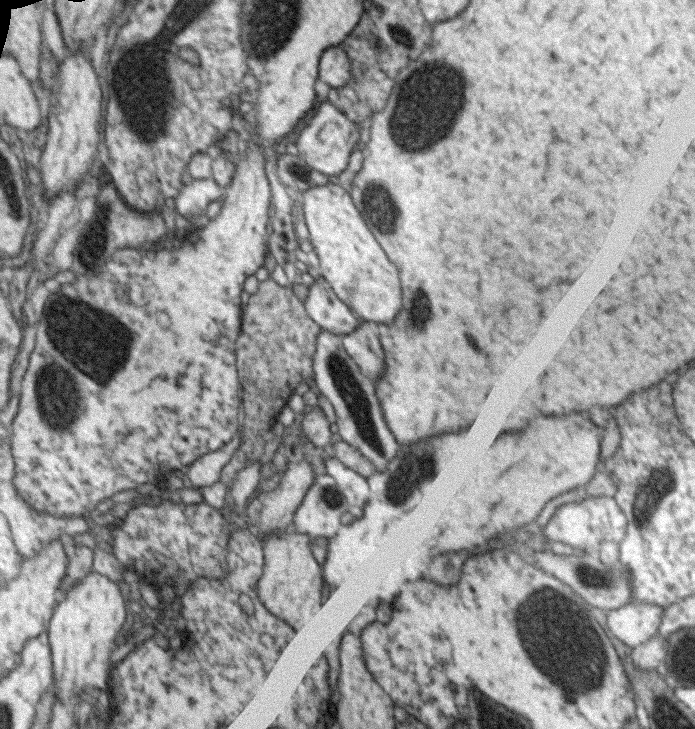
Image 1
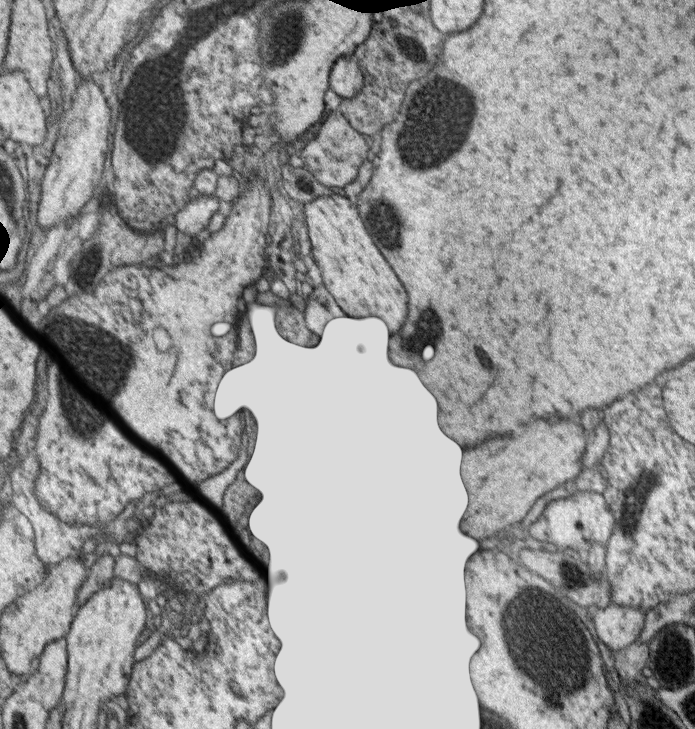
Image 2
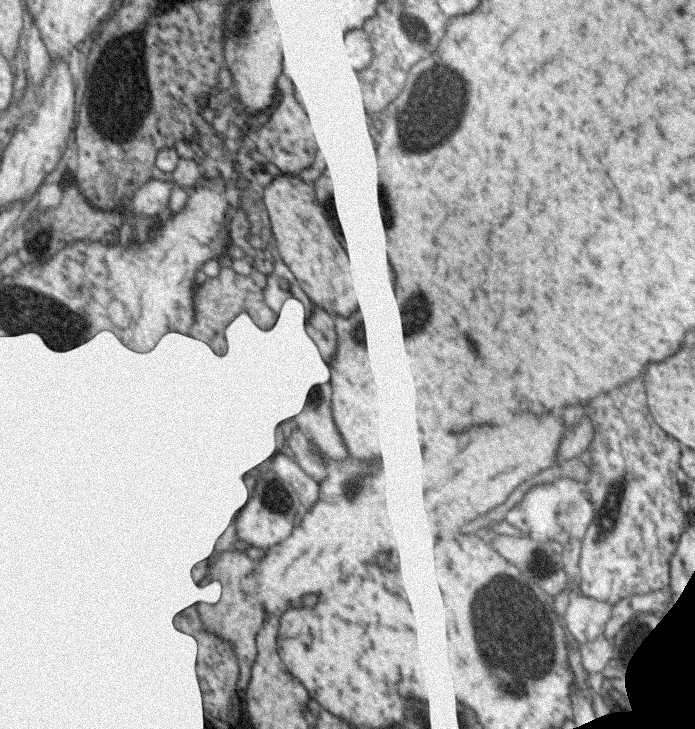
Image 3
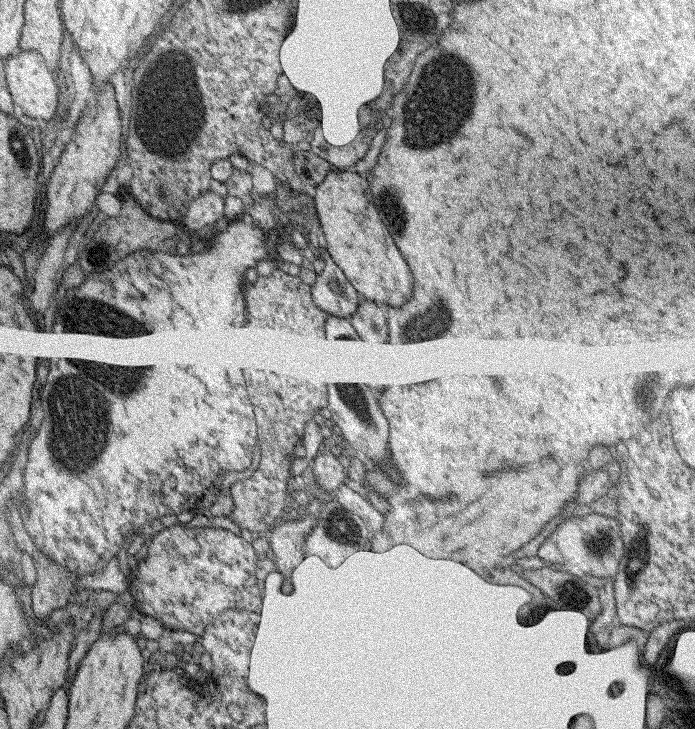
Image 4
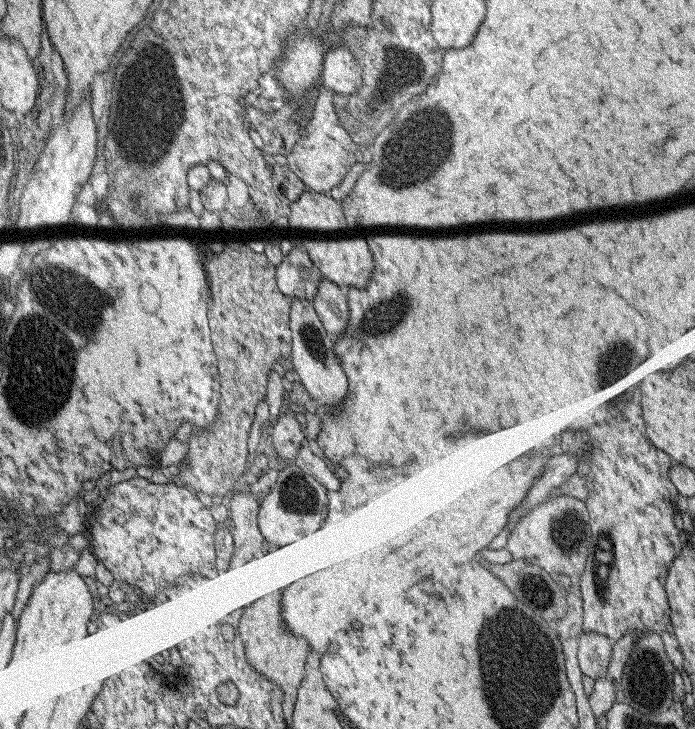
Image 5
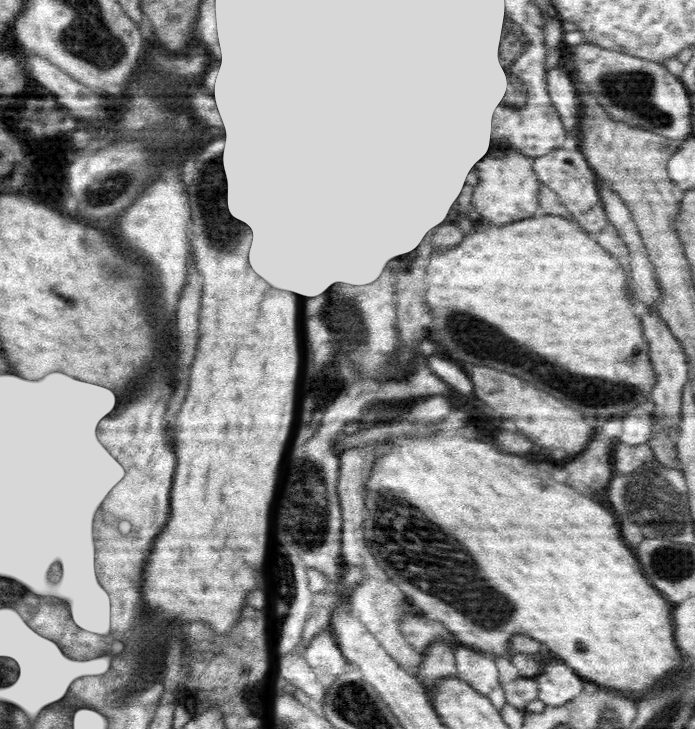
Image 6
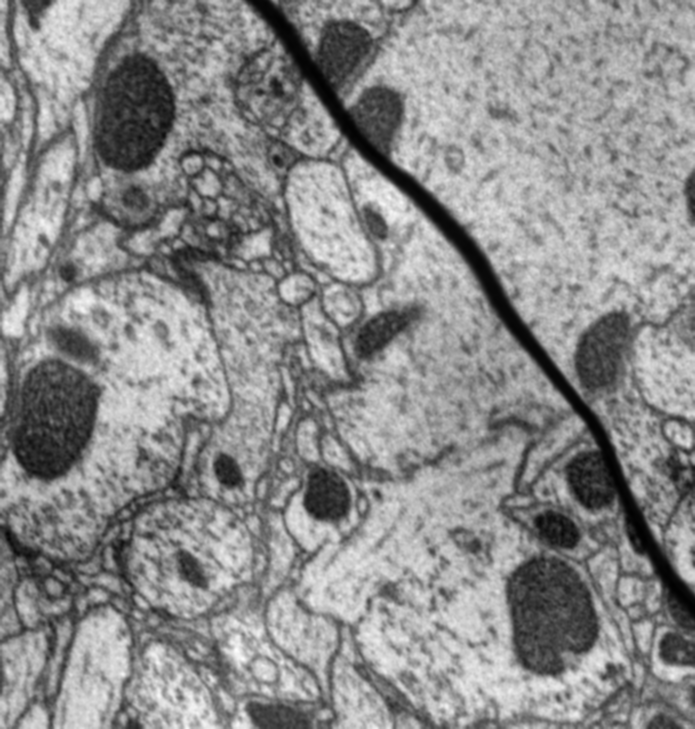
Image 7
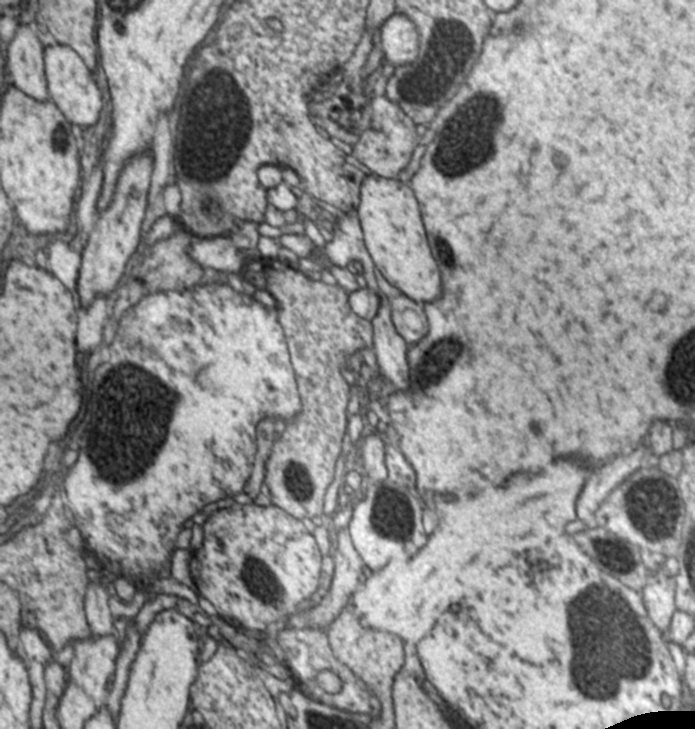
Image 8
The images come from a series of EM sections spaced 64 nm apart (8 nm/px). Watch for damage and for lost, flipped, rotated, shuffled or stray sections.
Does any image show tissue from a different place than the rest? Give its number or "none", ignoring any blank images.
6

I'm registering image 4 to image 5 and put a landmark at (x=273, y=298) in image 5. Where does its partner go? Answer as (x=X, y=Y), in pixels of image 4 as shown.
(x=310, y=315)

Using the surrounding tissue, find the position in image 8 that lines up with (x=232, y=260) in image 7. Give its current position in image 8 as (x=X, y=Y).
(x=305, y=269)

